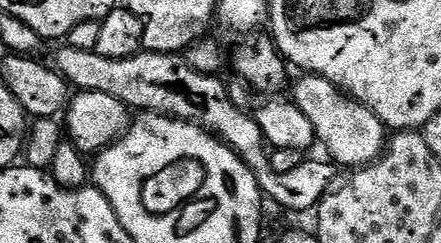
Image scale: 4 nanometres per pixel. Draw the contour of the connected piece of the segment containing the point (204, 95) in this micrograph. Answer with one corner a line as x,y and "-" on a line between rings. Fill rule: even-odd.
61,46
54,53
51,63
70,88
108,93
109,96
126,103
134,112
156,111
159,115
182,119
216,135
248,165
266,200
274,199
279,206
286,207
289,211
312,212
334,186
334,164
324,158
306,158
295,169
291,169
291,173
275,173
275,169
271,169
269,164
269,155
257,151
256,145
253,144
255,123
250,112
233,104
226,80
221,80
217,75
204,75
191,69
184,54
143,49
138,55
126,59
112,59
103,57
98,51

